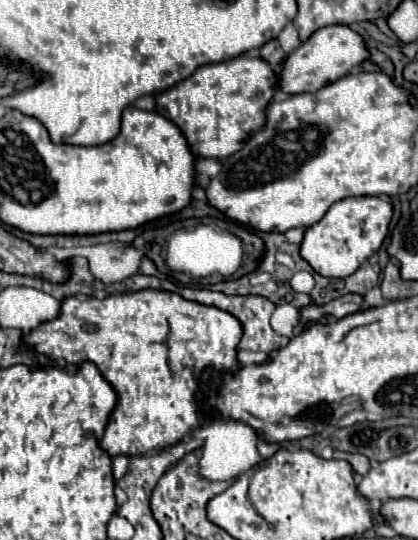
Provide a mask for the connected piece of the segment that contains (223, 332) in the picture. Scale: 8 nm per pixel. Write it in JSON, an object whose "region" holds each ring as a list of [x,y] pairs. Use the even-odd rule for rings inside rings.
{"region":[[[143,289],[137,293],[109,295],[105,299],[67,297],[61,301],[59,315],[25,333],[23,343],[45,357],[63,359],[71,365],[83,365],[85,361],[97,365],[103,379],[113,385],[117,393],[117,405],[109,417],[99,445],[111,457],[119,453],[133,457],[153,449],[163,449],[165,445],[173,445],[175,441],[183,439],[193,425],[203,421],[203,413],[195,397],[199,391],[197,375],[205,367],[213,367],[217,371],[235,371],[235,355],[241,333],[243,331],[239,321],[235,321],[235,317],[231,317],[227,311],[187,301],[177,293]]]}

